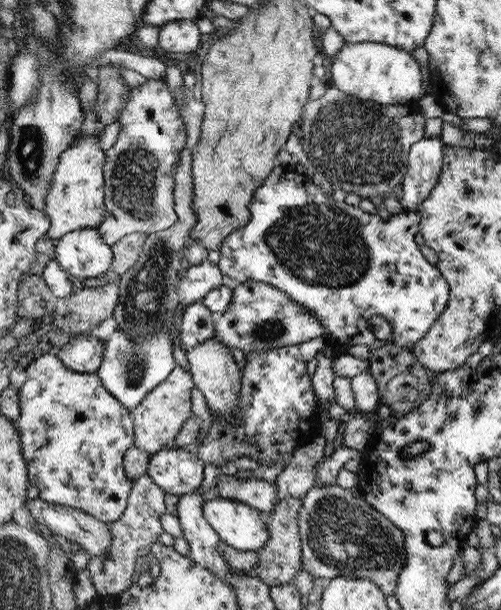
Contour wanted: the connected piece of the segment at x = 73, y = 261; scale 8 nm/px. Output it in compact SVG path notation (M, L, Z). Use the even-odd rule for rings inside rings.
M84 228L76 233L68 234L64 239L56 242L56 258L62 268L69 272L78 282L88 278L96 278L106 274L114 264L114 248L107 244L107 240L99 232L99 228Z

